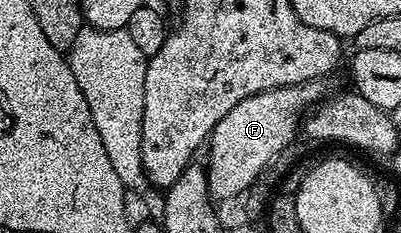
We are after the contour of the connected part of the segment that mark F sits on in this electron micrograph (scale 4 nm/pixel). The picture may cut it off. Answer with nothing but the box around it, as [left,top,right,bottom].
[206,80,323,201]

